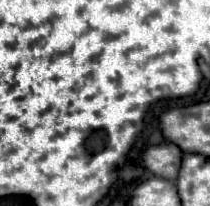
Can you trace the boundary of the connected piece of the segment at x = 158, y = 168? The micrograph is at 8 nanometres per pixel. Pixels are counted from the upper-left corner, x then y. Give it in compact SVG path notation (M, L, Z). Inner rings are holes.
M173 143L153 145L143 153L143 163L153 175L173 181L177 179L177 173L181 167L181 155L183 151Z

